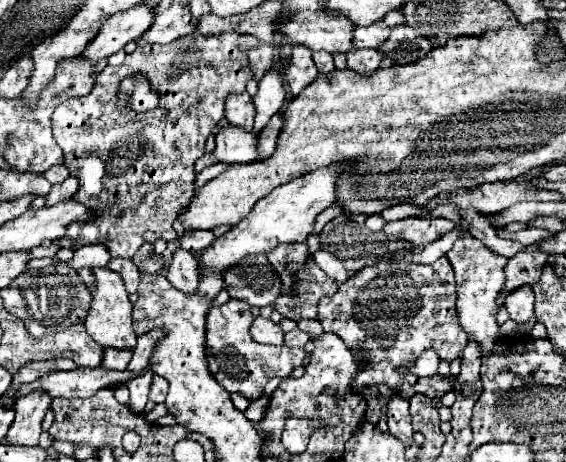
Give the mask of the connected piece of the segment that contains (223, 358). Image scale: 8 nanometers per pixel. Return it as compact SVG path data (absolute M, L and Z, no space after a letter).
M231 300L229 304L211 308L205 322L205 358L207 358L209 372L227 392L241 394L249 402L259 400L263 396L267 380L275 376L279 378L289 376L305 360L303 348L265 346L253 342L249 336L251 322L253 316L249 304L243 304L239 300Z

